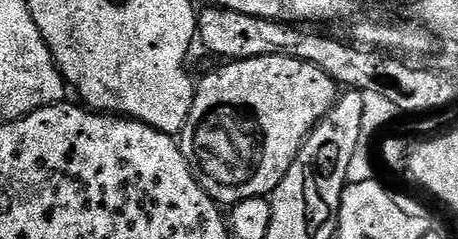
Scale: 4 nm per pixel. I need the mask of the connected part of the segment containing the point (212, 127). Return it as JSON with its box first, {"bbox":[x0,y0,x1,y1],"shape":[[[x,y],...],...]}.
{"bbox":[178,54,338,208],"shape":[[[285,54],[242,58],[221,66],[224,66],[221,70],[195,83],[196,95],[178,141],[182,156],[186,156],[204,193],[209,194],[213,202],[230,208],[235,202],[271,195],[282,176],[286,176],[290,164],[294,164],[312,129],[335,104],[338,87],[322,68],[297,58],[287,58]]]}

